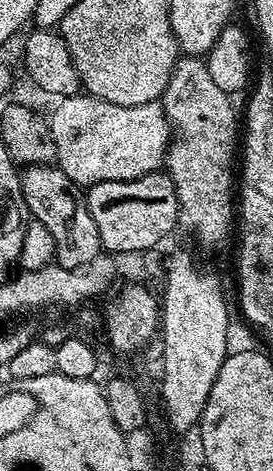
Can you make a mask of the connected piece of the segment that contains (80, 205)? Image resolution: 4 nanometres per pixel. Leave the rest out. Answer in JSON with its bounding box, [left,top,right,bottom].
[18,165,104,269]

